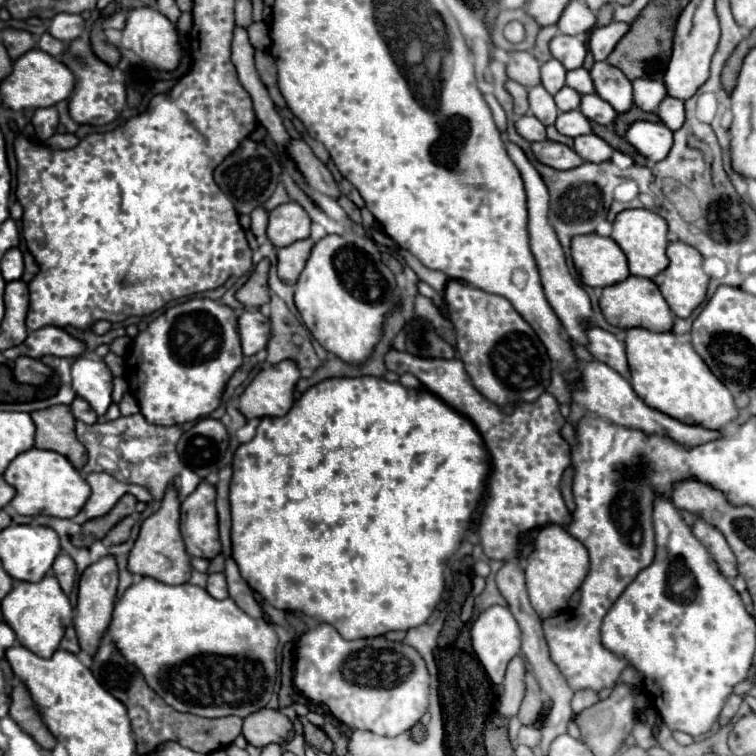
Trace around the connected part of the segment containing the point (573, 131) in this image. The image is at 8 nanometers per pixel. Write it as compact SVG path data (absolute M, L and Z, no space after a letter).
M579 110L559 112L557 122L555 122L555 128L557 128L561 134L571 136L571 138L577 138L577 136L583 136L583 134L589 134L589 132L591 132L589 120L587 120Z

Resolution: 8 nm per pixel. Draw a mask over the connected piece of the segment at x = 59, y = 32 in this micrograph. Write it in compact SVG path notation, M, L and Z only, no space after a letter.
M57 14L51 20L49 34L55 36L55 38L59 38L59 40L71 42L71 40L75 40L75 38L81 36L83 28L85 28L83 16L79 16L79 14Z

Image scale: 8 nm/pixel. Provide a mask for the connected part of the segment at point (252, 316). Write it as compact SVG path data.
M245 310L239 316L239 338L245 356L253 356L261 348L265 348L269 336L271 336L269 318L261 310Z

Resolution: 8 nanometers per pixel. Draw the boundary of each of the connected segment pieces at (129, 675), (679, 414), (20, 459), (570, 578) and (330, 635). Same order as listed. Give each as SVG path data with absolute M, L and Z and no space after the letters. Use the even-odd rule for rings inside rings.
M105 640L99 646L97 654L93 656L91 672L109 694L113 694L117 700L121 700L127 706L131 726L133 726L133 732L135 732L135 738L137 738L137 752L139 754L149 754L159 744L169 742L169 740L179 742L181 746L185 746L189 750L195 750L195 752L201 752L201 754L211 754L215 750L221 750L221 748L233 744L233 740L241 734L243 720L237 718L237 716L225 716L225 718L209 720L209 718L183 714L183 712L177 712L177 710L169 708L169 704L165 704L161 700L161 696L157 696L145 684L143 674L133 664L129 664L121 656L121 652L115 648L115 644L109 642L109 640Z
M631 328L627 330L625 346L627 346L629 368L631 368L631 386L637 392L637 396L641 396L645 404L649 404L651 408L679 422L685 422L691 426L697 424L697 426L717 430L717 432L723 432L729 422L737 420L739 410L733 402L729 388L725 388L725 384L721 384L721 380L717 380L717 376L709 372L709 366L701 360L701 356L697 356L697 352L693 350L689 342L683 342L683 344L677 342L677 336L673 332L651 332L645 328Z
M31 448L19 454L9 464L3 478L7 484L11 484L17 490L11 506L25 516L45 514L45 516L57 516L57 518L73 518L85 506L91 494L91 488L87 480L81 476L81 472L75 470L65 456L51 450Z
M549 524L541 528L535 540L535 550L527 558L527 566L525 566L527 592L529 592L529 600L535 612L545 620L549 616L555 616L559 610L567 608L569 598L581 586L587 572L589 572L589 556L587 556L585 546L579 540L575 540L559 524Z
M298 613L306 623L307 630L297 644L293 682L309 700L327 704L331 714L349 728L369 730L379 736L399 736L421 720L429 708L429 672L425 668L425 660L421 660L421 654L415 648L409 648L403 642L391 642L385 636L345 640L331 624Z

